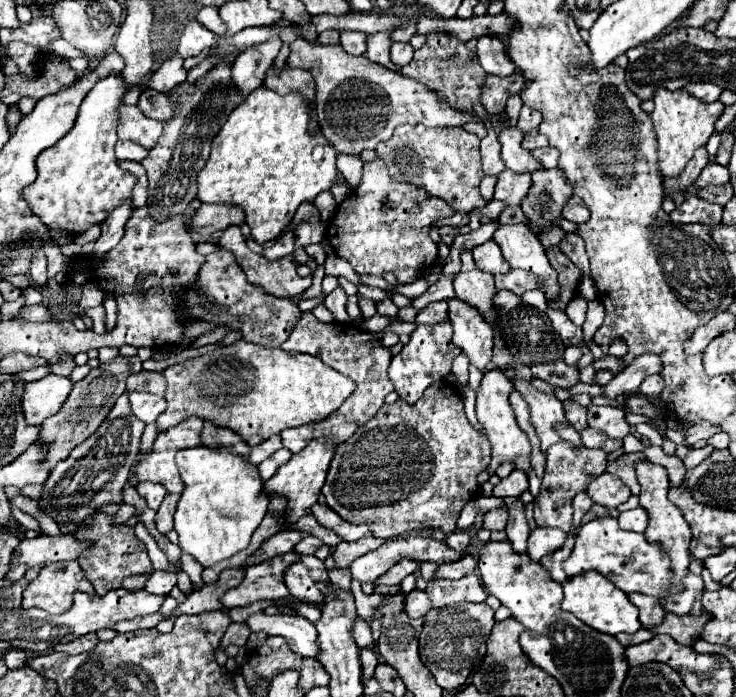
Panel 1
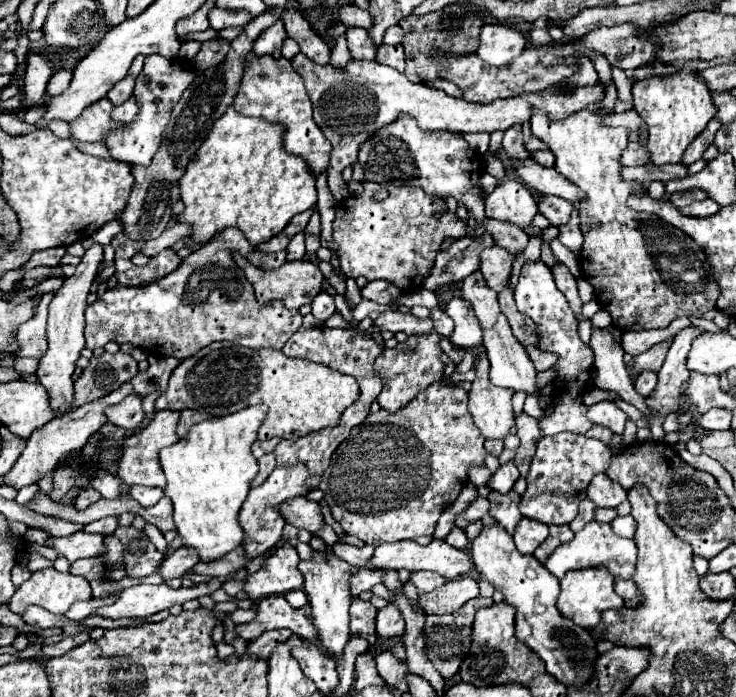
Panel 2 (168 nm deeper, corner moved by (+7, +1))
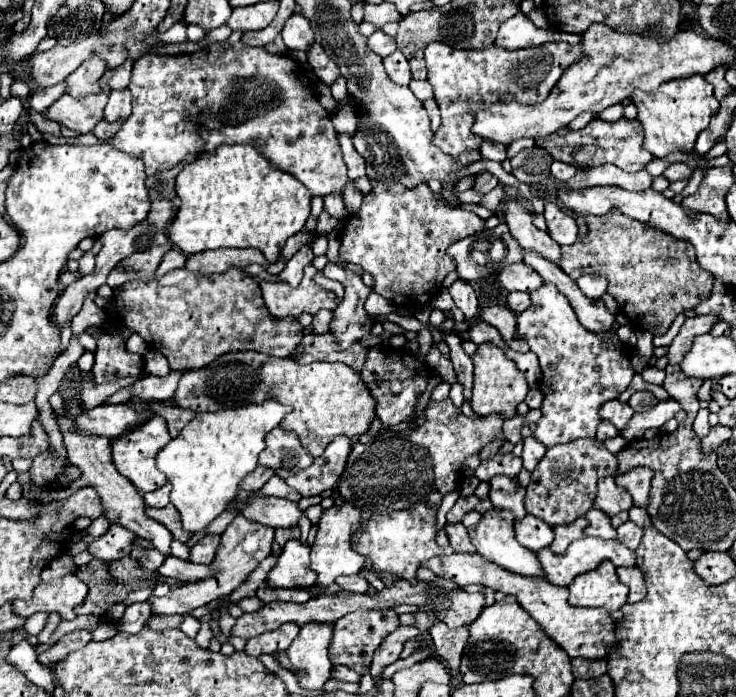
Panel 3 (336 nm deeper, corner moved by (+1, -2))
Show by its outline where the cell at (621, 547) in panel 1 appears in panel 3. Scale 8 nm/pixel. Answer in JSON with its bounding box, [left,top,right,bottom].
[538,536,636,586]

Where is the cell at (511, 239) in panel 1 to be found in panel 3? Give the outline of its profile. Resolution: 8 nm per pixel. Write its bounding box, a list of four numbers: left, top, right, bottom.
[516,282,632,446]

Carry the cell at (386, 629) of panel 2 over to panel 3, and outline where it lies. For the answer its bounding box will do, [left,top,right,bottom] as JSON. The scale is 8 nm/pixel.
[370,626,418,676]

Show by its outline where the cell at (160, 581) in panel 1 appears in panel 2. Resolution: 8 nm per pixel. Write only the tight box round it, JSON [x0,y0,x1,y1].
[160,547,200,581]

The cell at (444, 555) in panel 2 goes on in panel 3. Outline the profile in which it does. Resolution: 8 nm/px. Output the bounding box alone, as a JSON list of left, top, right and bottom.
[422,554,614,658]

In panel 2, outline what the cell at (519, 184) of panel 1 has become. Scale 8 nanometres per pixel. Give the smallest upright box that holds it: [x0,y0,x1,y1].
[486,179,538,229]

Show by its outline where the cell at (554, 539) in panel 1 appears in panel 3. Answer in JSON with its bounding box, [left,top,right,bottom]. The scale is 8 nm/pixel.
[514,514,554,552]

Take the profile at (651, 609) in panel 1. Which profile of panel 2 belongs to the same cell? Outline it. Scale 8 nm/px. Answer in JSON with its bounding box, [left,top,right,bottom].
[614,579,640,607]

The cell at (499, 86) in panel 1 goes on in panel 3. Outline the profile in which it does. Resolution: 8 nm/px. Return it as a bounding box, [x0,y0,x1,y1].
[426,42,580,164]

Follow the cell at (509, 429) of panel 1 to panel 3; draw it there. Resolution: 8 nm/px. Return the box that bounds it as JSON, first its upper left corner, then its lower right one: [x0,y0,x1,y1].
[472,342,528,420]

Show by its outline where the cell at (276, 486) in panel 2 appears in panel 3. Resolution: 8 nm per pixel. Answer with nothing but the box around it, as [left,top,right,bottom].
[148,514,274,614]

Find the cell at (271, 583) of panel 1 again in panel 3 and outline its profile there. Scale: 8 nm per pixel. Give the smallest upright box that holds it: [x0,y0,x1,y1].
[268,540,316,588]

